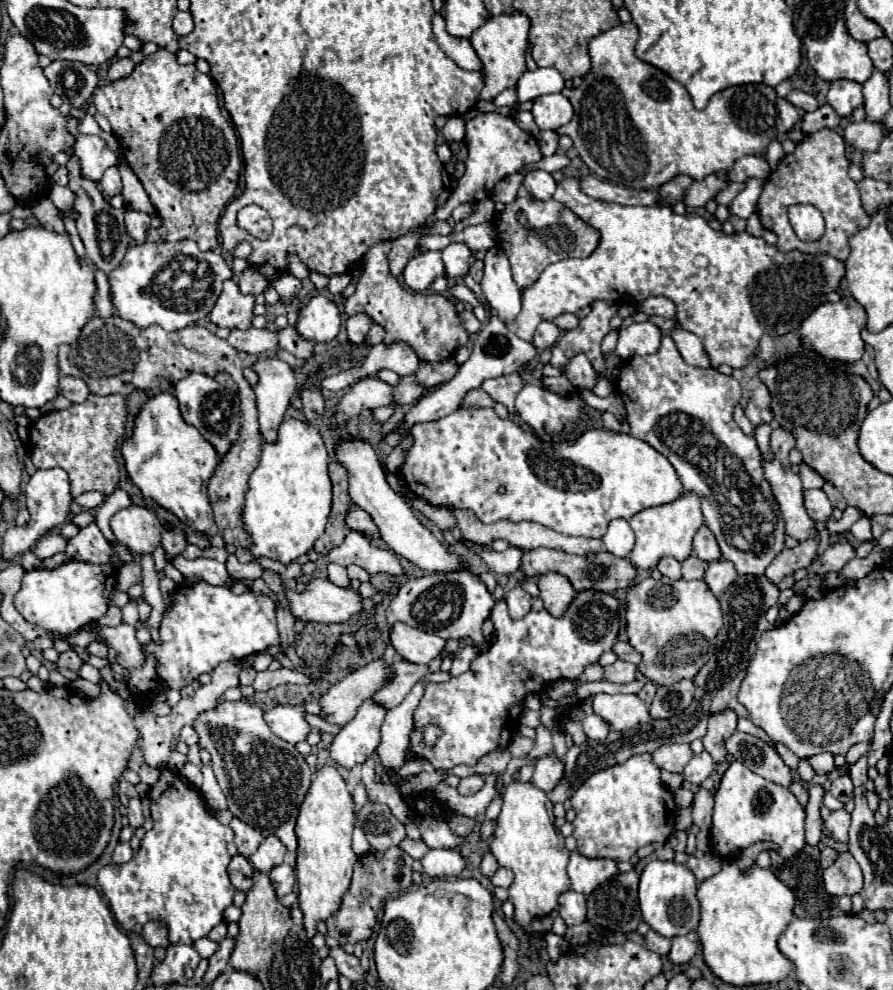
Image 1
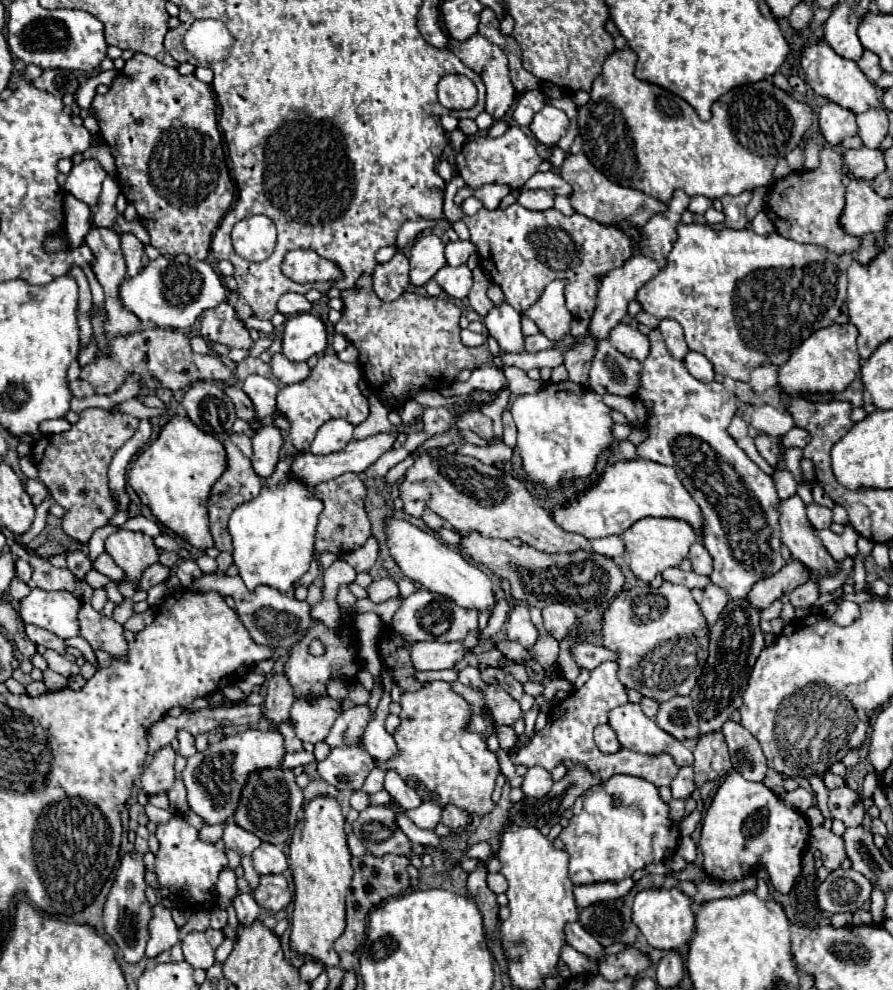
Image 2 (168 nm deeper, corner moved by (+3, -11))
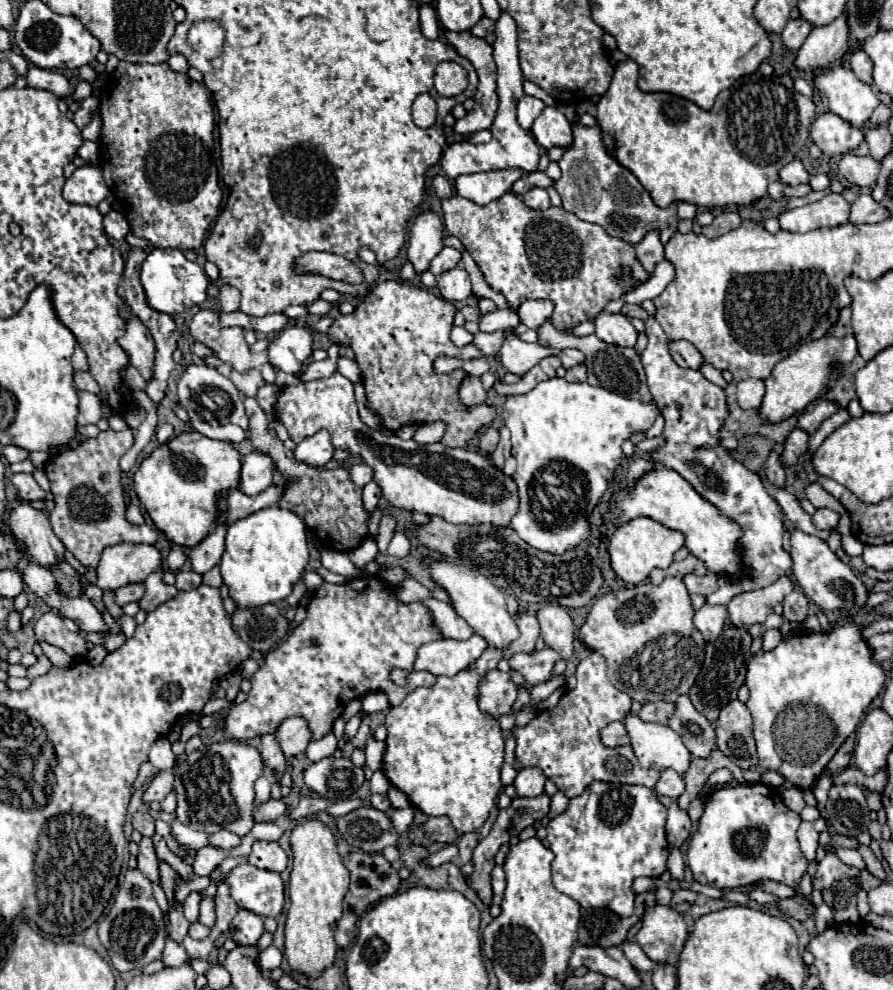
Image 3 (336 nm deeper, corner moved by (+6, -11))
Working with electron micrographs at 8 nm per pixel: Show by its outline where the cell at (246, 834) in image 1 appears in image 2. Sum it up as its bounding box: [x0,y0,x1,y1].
[224,823,262,855]

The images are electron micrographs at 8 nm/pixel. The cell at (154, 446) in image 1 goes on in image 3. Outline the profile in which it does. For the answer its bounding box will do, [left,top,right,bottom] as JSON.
[133,431,241,547]

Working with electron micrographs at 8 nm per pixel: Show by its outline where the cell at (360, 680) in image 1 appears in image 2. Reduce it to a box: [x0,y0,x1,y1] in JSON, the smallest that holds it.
[290,695,340,743]

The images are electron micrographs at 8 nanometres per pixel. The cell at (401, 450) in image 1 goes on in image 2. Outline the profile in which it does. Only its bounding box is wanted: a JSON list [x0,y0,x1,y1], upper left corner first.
[454,411,494,441]

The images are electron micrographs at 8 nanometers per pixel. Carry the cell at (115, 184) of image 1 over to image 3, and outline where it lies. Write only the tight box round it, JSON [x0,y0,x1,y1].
[103,211,129,239]

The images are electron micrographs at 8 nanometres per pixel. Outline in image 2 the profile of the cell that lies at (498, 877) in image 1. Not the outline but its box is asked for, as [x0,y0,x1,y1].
[488,873,508,895]

